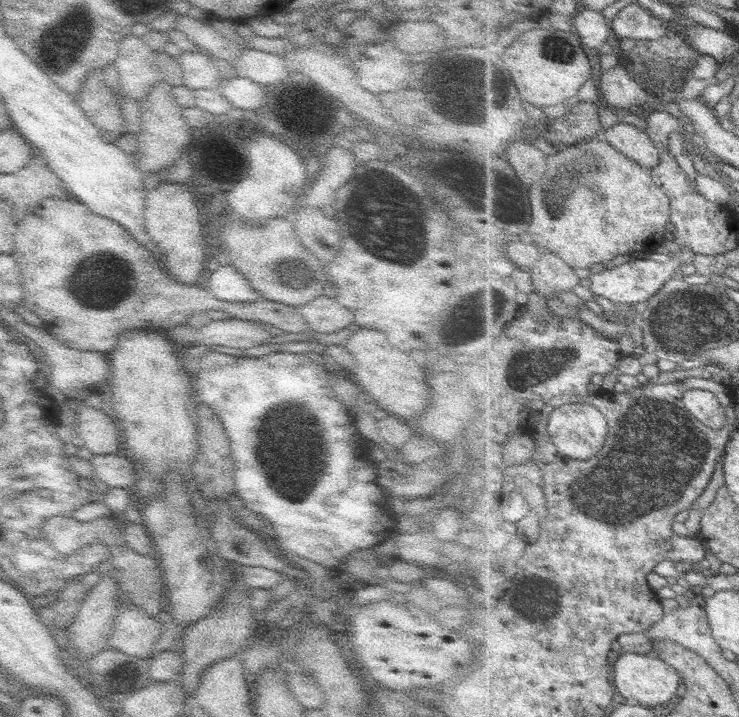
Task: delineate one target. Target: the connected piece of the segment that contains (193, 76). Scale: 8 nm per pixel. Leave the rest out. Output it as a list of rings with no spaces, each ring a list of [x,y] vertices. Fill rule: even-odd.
[[[183,51],[177,58],[183,70],[184,84],[192,90],[210,89],[226,74],[221,65],[201,51]]]

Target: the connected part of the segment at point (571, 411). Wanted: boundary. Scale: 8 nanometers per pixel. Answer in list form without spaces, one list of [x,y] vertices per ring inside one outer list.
[[[570,400],[552,413],[550,435],[554,434],[554,442],[562,454],[576,460],[592,460],[600,454],[608,440],[611,426],[609,418],[596,405],[590,402],[576,402]]]

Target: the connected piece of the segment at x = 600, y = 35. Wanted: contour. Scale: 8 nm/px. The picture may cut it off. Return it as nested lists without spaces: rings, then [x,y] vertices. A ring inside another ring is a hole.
[[[586,8],[580,15],[571,19],[574,23],[574,32],[590,48],[602,48],[615,31],[611,26],[612,21],[606,20],[604,14],[594,9]]]

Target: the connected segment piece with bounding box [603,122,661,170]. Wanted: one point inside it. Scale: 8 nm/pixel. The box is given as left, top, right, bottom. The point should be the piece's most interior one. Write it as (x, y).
(635, 142)

